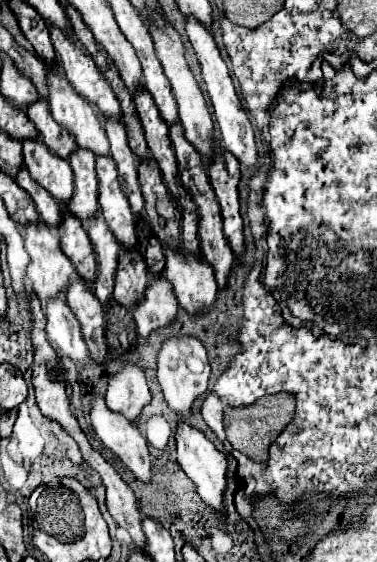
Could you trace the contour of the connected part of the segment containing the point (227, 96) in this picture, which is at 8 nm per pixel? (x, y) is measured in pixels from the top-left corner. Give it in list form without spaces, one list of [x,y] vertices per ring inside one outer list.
[[[187,18],[187,34],[189,34],[189,40],[195,48],[195,54],[199,58],[199,64],[201,64],[201,70],[203,70],[203,80],[207,84],[207,90],[209,90],[209,98],[213,102],[213,110],[215,110],[215,120],[219,124],[219,130],[221,130],[221,136],[223,136],[223,142],[227,146],[227,150],[239,160],[241,166],[245,168],[251,168],[259,162],[259,154],[257,154],[257,146],[255,146],[255,136],[253,136],[253,126],[237,98],[237,92],[235,92],[235,86],[233,86],[233,80],[227,72],[227,66],[219,54],[219,48],[213,40],[213,36],[203,28],[199,26],[199,22],[195,22],[193,18]]]

